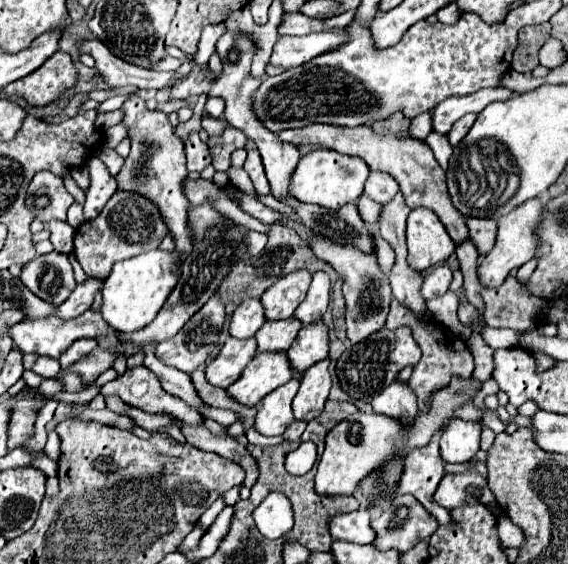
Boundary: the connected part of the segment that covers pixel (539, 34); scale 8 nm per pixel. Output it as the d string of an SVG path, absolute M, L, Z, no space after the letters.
M550 23L528 25L518 33L518 47L514 51L512 67L520 73L530 73L538 65L538 51L550 39Z

